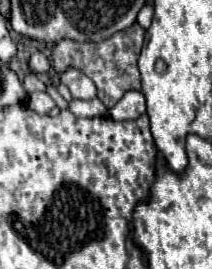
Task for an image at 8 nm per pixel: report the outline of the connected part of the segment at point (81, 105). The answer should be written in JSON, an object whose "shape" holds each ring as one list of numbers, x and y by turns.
{"shape":[[93,98,93,100,71,100,69,102,69,110,75,116,87,116,87,118,95,118,95,116,105,116,107,114,107,108,97,98]]}

